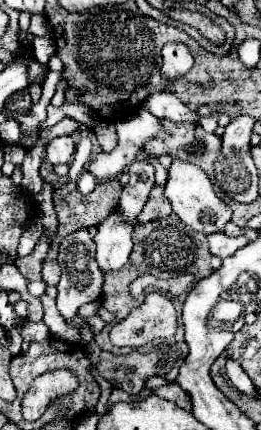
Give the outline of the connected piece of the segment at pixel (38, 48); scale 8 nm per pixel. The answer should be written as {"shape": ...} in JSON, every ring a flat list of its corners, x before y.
{"shape":[[38,37,38,39,34,39,34,57,36,57,36,61,40,63,40,65,44,65,44,75,48,75,48,61,50,61,50,57,54,55,54,43,52,43,52,39,42,39,42,37]]}

